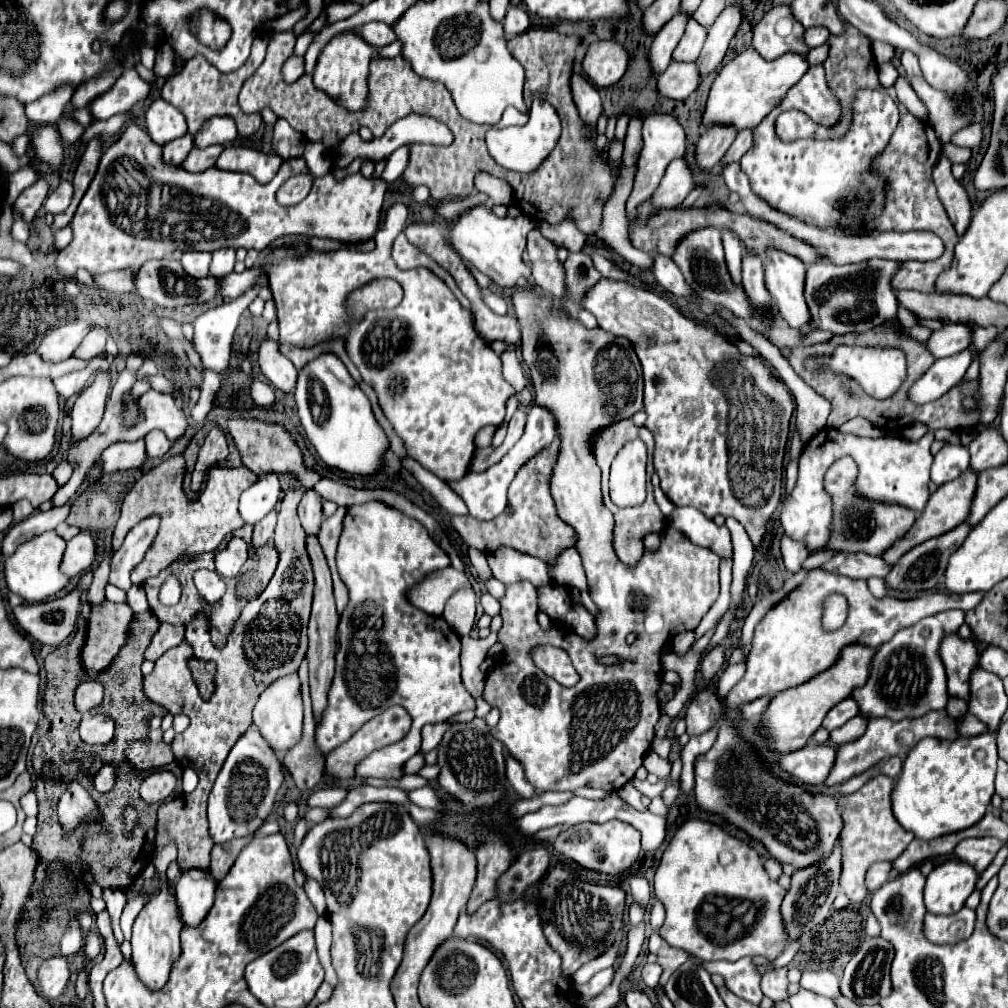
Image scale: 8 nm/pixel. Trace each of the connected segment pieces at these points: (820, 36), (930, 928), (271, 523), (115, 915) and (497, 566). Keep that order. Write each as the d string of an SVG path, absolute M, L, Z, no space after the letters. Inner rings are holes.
M810 27L810 29L806 29L806 33L804 33L804 43L810 47L810 49L814 49L814 47L820 47L820 45L824 45L824 41L828 39L828 29L822 29L822 27Z
M962 907L954 915L926 913L924 933L934 943L958 943L972 935L974 923L976 923L976 913L968 907Z
M268 513L256 527L254 527L254 533L252 533L252 547L258 549L262 545L268 545L272 543L274 539L274 527L276 527L276 513Z
M103 888L102 893L102 899L106 904L106 909L112 920L114 936L120 945L124 940L124 936L120 928L120 917L126 903L125 895L121 890L108 888Z
M496 549L494 553L488 553L488 565L492 575L502 583L516 583L522 579L536 587L550 583L546 563L538 557L518 553L516 549Z

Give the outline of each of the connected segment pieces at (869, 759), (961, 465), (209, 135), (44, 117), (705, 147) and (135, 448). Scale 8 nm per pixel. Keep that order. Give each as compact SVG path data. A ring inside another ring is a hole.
M934 711L934 713L928 713L926 717L920 717L920 719L906 719L906 721L886 721L884 717L882 717L882 719L868 721L866 733L864 733L860 739L856 739L856 741L852 741L852 743L838 745L836 761L834 761L834 767L832 767L830 775L828 775L826 781L824 781L824 787L834 787L834 785L840 785L840 783L848 781L850 777L860 775L860 773L868 771L870 767L878 765L884 757L886 757L886 759L888 759L888 757L894 757L894 755L906 757L908 751L910 751L918 741L922 741L924 737L956 739L956 737L958 737L956 721L948 719L948 717L946 717L946 711Z
M944 445L932 463L932 481L942 485L956 479L970 465L970 453L964 445Z
M210 117L210 121L206 121L202 125L202 129L194 135L194 147L204 149L210 145L226 145L232 143L236 139L236 131L234 131L234 121L230 121L230 117Z
M62 85L50 93L46 93L44 97L36 99L34 103L26 105L26 115L30 117L30 121L34 121L36 125L42 125L46 121L56 123L64 105L70 101L72 93L76 91L76 87L72 85Z
M708 127L700 135L700 141L696 143L696 151L694 151L700 171L704 173L712 171L712 167L722 159L726 149L732 145L734 137L736 133L730 127Z
M138 439L138 441L134 441L134 443L116 441L116 443L112 443L112 445L100 455L100 461L104 463L106 473L142 469L144 463L148 461L144 441L142 441L142 439Z

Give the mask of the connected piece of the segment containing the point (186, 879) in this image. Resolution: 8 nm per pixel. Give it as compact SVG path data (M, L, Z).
M190 869L180 875L174 897L178 907L178 917L184 927L196 927L202 923L206 913L214 903L216 881L210 873L202 873L200 869Z

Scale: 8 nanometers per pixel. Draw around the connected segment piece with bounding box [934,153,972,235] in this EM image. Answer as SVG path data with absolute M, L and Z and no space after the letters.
M942 153L934 167L934 183L938 187L938 197L944 203L944 209L952 217L952 223L960 235L960 231L966 231L970 223L972 209L970 209L970 199L964 187L952 177L950 167L952 167L950 159Z

